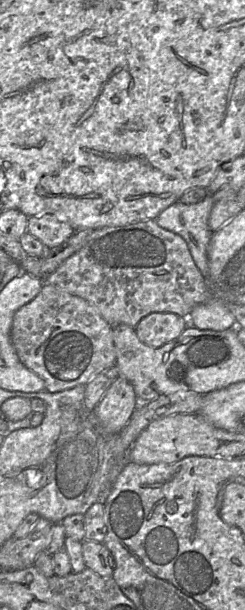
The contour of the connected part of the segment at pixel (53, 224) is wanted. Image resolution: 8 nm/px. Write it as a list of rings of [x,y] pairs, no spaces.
[[[44,214],[29,216],[27,231],[47,248],[54,248],[67,240],[74,233],[74,228],[51,214]]]

